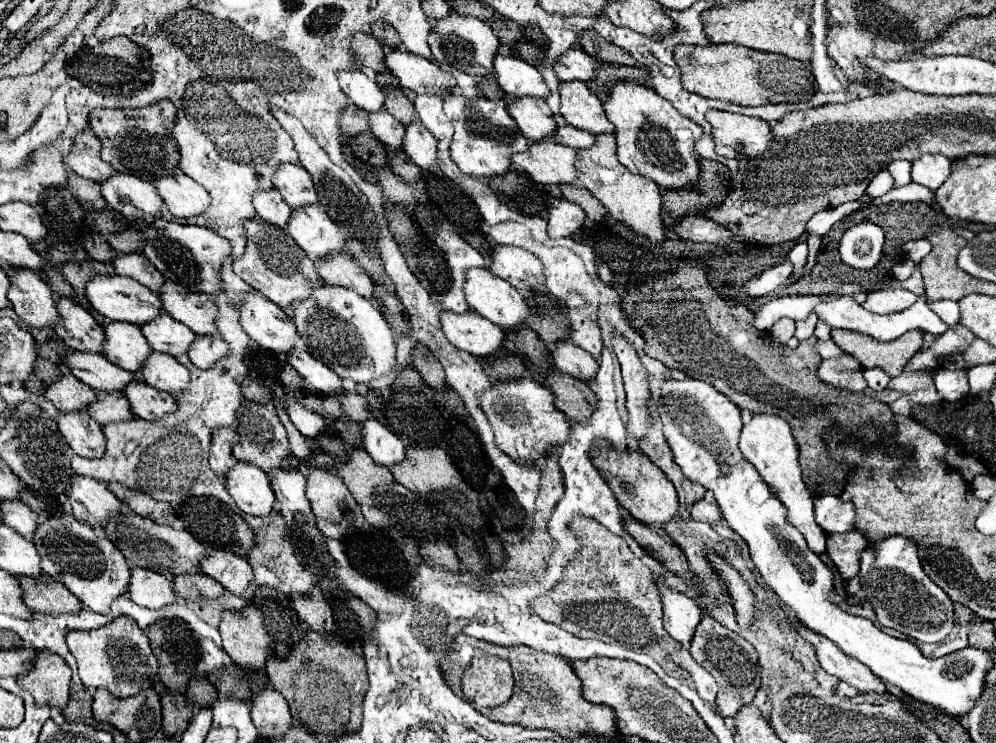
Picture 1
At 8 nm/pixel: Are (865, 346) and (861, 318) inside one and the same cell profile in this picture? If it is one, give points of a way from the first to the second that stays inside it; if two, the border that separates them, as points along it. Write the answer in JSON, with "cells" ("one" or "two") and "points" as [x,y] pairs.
{"cells":"two","points":[[831,328],[864,333],[866,336],[873,337],[873,339],[882,342],[898,339],[901,335],[912,331],[914,328],[921,328],[924,332]]}

